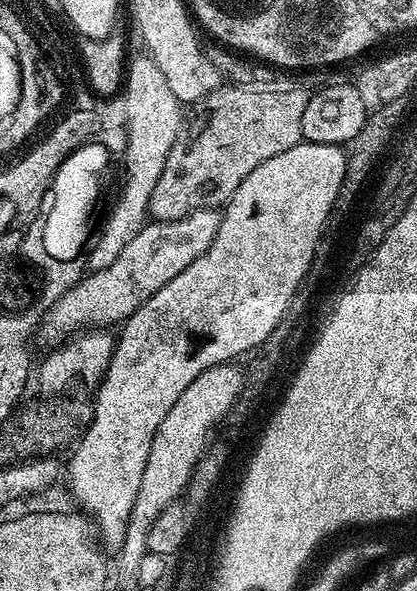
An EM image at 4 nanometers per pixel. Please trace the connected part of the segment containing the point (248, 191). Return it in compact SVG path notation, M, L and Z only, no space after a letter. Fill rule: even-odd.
M302 141L288 147L288 151L280 151L280 155L272 155L272 159L264 159L264 163L260 163L260 167L256 167L256 171L248 174L248 179L244 179L244 183L240 183L240 187L236 187L236 191L226 202L218 234L216 239L212 239L212 247L208 247L208 251L204 251L204 255L200 255L200 259L196 259L188 267L184 267L184 271L180 271L180 275L176 275L176 279L168 279L168 283L164 283L164 287L160 287L160 291L156 291L156 295L152 295L132 316L121 322L122 334L120 332L117 334L110 366L106 368L106 374L96 386L98 398L94 401L94 418L91 419L86 434L79 439L78 446L75 447L74 454L70 457L70 462L64 465L64 481L70 484L70 493L74 496L75 503L79 505L75 506L83 514L92 518L97 532L98 529L102 532L103 542L101 541L101 544L107 550L117 551L122 548L126 528L132 515L132 507L136 503L136 495L140 491L140 479L144 479L148 451L152 451L152 439L156 435L156 427L160 427L164 415L168 415L168 411L172 411L172 403L176 403L176 399L180 399L180 395L184 395L184 387L188 387L188 383L192 383L192 379L196 379L196 375L208 371L208 367L225 365L238 359L234 357L244 356L243 358L245 358L252 354L258 345L264 343L264 339L272 333L273 328L280 323L285 312L288 311L289 300L300 287L305 272L308 271L313 261L317 241L321 238L322 229L333 209L337 192L340 191L347 166L347 154L347 150L341 145Z

